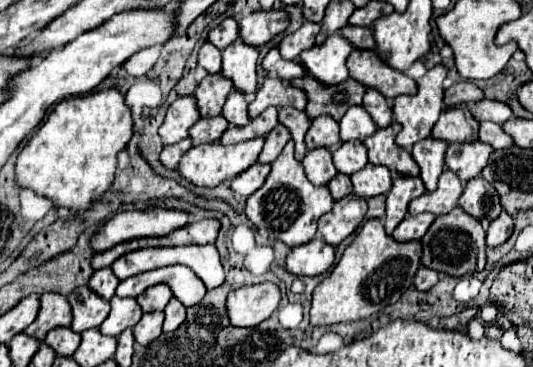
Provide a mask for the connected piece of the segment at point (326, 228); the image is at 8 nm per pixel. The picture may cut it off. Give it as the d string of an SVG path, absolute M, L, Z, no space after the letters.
M348 195L336 201L332 211L318 219L318 237L334 247L340 245L364 221L366 209L366 201L358 199L356 195Z

